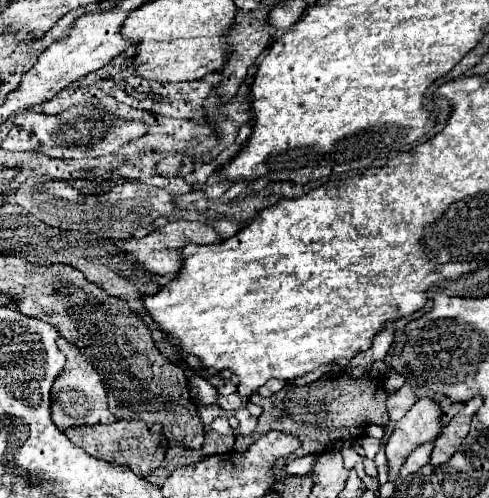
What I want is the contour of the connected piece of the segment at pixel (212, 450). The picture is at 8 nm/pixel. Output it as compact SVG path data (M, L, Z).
M206 434L202 452L208 454L220 454L220 452L230 452L234 448L234 438L222 436L222 434Z

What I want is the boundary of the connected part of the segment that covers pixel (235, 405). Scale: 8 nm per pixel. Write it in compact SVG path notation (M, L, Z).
M230 394L230 396L220 396L218 398L218 402L216 402L222 410L238 410L238 408L242 408L242 406L246 406L240 398L238 398L238 394Z

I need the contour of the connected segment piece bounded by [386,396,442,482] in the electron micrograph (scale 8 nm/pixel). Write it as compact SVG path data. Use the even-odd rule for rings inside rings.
M428 396L420 398L396 424L388 444L386 444L386 458L390 466L390 480L394 482L400 474L402 464L406 462L408 454L424 444L432 442L440 432L440 404Z

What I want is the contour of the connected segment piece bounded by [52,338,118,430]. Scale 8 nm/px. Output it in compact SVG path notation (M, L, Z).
M58 338L58 348L66 356L66 364L64 364L64 370L58 374L56 382L52 384L52 422L60 430L66 430L70 426L82 426L82 424L118 422L108 410L108 394L104 388L104 380L88 362L88 358L82 356L68 340Z

